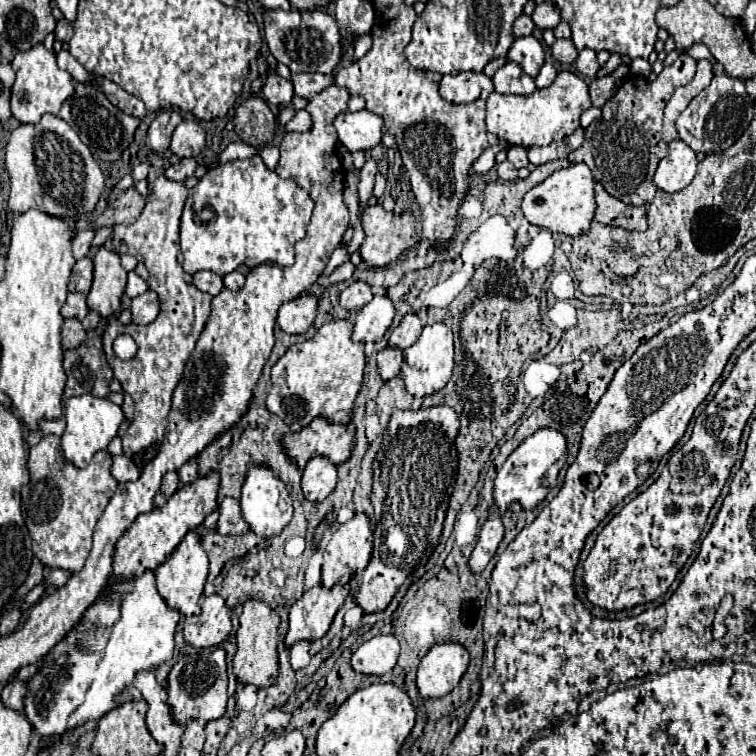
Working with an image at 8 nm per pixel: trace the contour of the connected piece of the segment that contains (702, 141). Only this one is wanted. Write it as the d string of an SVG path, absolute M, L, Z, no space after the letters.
M714 76L710 86L704 88L688 104L688 108L678 116L676 130L678 130L680 140L684 140L694 152L724 152L744 134L744 130L750 126L752 120L754 120L754 102L748 96L748 92L744 90L744 82L738 80L738 78L730 78L730 76Z

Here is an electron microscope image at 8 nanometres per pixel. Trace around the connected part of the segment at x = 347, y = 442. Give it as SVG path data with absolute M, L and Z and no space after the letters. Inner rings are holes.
M314 418L300 432L286 434L282 438L284 450L298 464L298 468L304 468L310 458L324 454L334 464L346 462L346 458L350 458L350 450L354 450L354 442L354 426L334 424L326 418Z

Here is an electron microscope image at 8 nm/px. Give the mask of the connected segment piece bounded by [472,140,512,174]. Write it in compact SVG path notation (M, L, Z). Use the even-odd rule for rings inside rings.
M500 140L498 144L494 144L494 146L486 148L486 150L482 152L482 156L480 156L480 158L474 162L472 170L474 170L474 172L480 172L480 174L488 172L488 170L490 170L490 168L496 164L496 160L494 160L494 158L496 158L496 154L498 154L498 152L502 152L502 150L506 152L506 150L510 150L510 148L512 148L512 144L502 142L502 140Z

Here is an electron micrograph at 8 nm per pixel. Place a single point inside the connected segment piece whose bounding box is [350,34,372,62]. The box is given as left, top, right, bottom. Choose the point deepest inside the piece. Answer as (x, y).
(363, 45)

